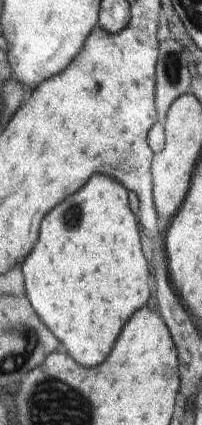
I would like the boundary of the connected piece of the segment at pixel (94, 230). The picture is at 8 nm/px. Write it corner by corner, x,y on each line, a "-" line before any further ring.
94,174
57,208
52,208
40,222
39,238
21,263
24,296
41,322
61,342
77,364
85,368
99,366
113,348
119,333
133,312
146,306
150,292
147,285
150,262
142,251
138,220
127,200
128,190
110,176

